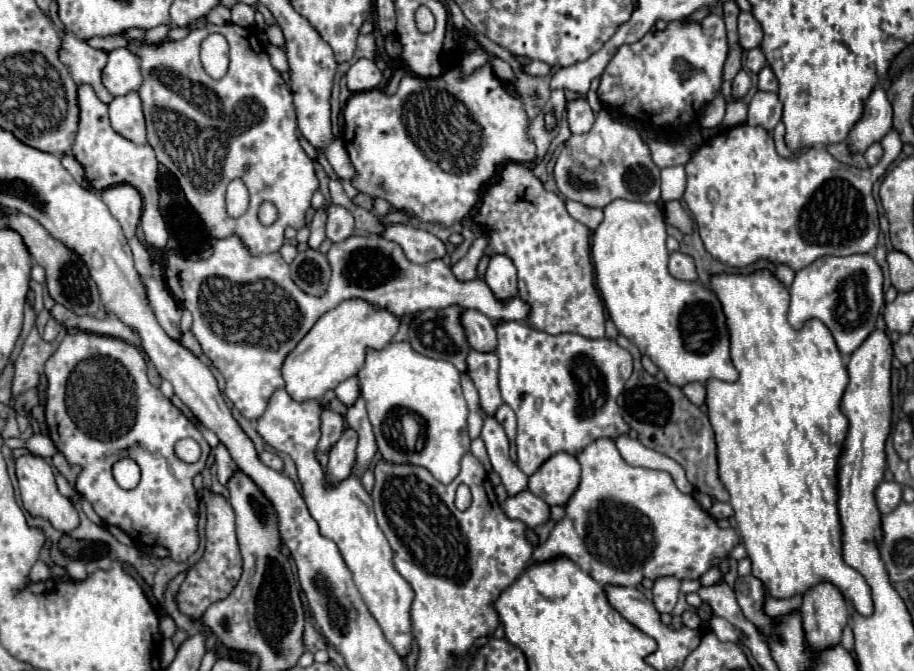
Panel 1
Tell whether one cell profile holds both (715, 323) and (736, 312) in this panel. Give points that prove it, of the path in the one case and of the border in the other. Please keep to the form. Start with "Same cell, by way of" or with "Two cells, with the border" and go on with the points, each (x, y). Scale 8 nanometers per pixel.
Two cells, with the border (739, 373), (731, 360), (730, 334), (725, 313), (723, 312), (721, 302), (719, 302), (719, 297), (709, 286)

